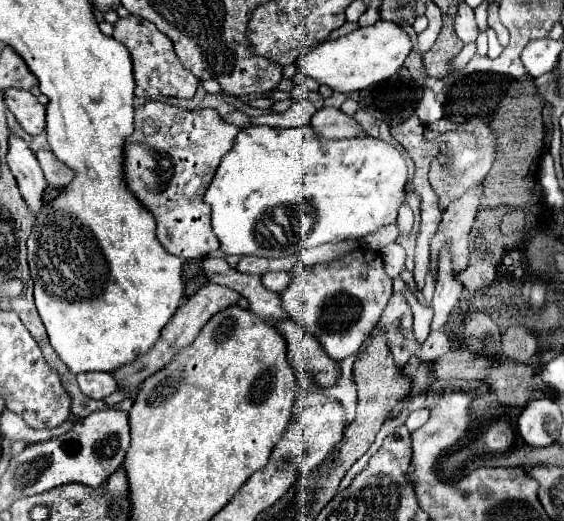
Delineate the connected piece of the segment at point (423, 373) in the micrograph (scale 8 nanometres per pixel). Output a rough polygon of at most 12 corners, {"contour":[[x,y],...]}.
{"contour":[[413,360],[403,374],[411,380],[411,396],[425,394],[435,374],[429,362]]}

